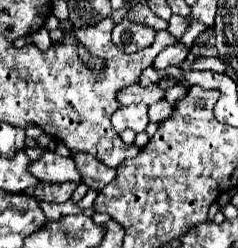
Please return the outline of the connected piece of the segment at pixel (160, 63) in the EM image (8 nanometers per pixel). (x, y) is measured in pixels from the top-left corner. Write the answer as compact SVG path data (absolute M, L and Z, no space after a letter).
M179 42L175 46L167 46L163 52L159 52L159 56L153 62L153 68L163 70L167 66L181 66L181 62L187 58L187 48Z

